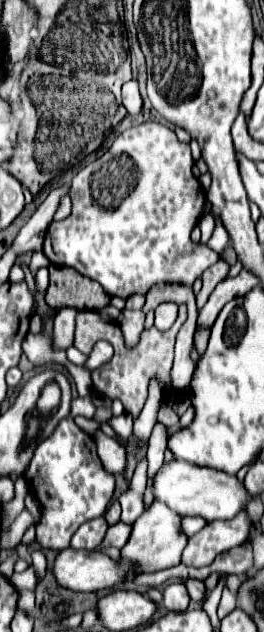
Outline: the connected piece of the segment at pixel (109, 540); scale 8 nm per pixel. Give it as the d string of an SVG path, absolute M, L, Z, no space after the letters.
M114 524L114 526L108 526L106 534L104 534L104 540L102 544L96 548L98 552L104 552L108 546L116 546L116 548L122 548L122 544L126 544L126 538L130 536L130 524Z

